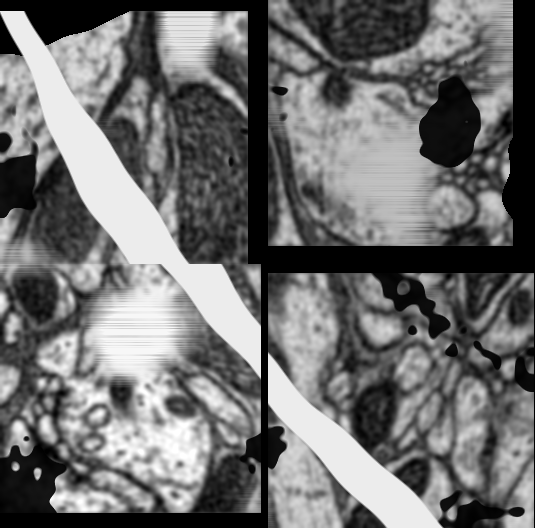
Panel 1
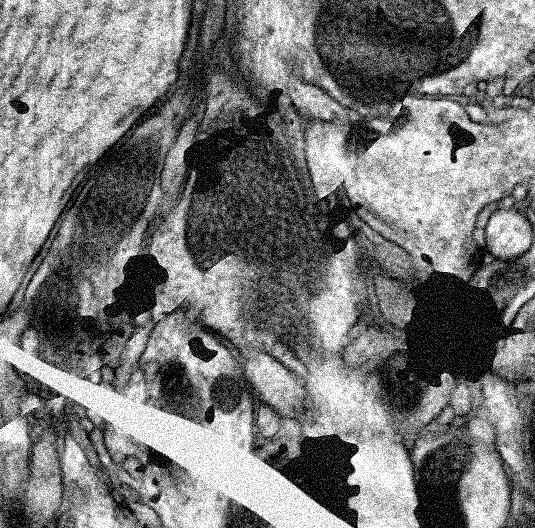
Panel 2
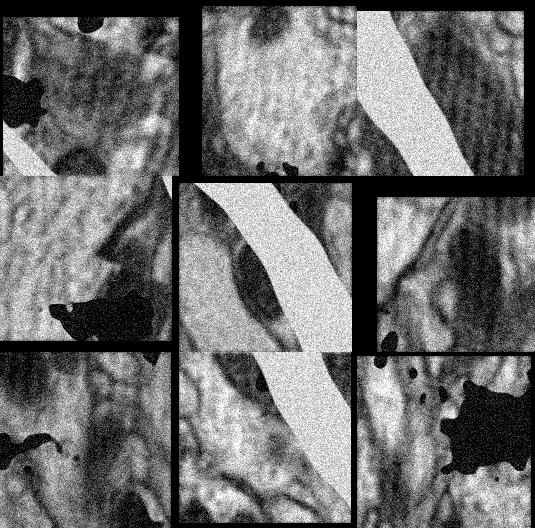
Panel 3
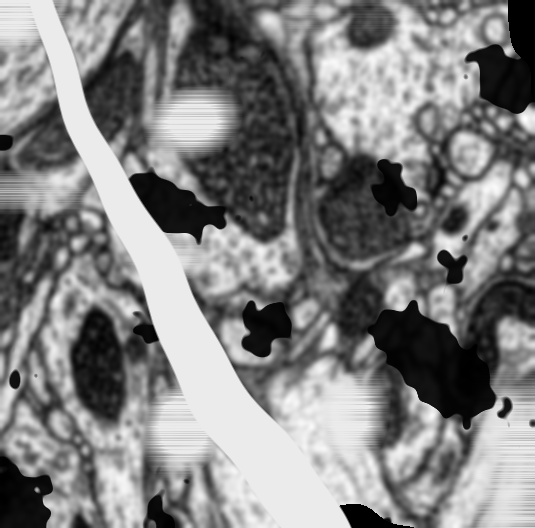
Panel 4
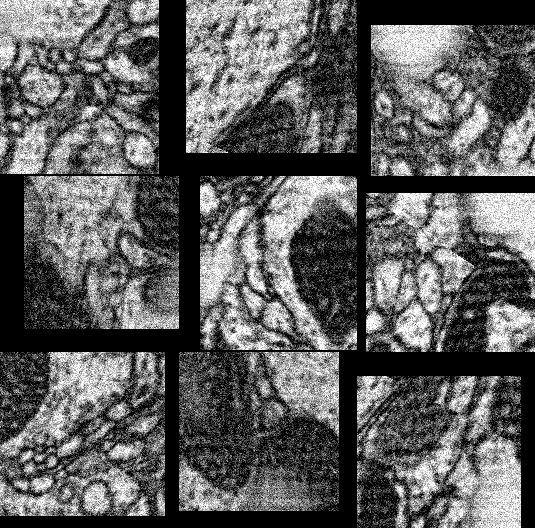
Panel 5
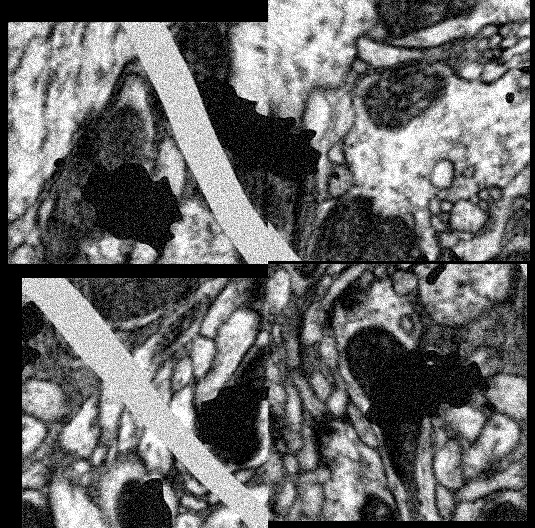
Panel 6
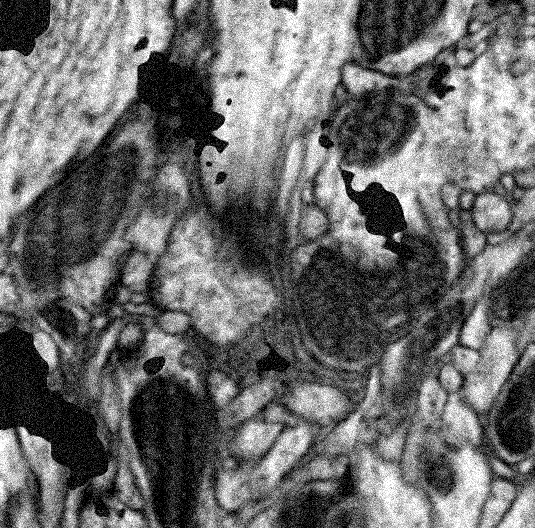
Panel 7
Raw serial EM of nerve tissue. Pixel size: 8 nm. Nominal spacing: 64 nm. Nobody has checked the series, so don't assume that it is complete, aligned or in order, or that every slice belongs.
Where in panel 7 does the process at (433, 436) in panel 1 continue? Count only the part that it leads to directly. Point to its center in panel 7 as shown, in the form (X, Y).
(462, 428)

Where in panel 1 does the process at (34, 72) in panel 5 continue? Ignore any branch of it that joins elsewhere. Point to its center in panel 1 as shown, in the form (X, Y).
(449, 207)

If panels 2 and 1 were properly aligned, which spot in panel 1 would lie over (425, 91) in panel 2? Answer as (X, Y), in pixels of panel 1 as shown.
(372, 73)

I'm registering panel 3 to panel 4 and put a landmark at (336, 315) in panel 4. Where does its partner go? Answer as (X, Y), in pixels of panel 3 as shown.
(195, 197)

